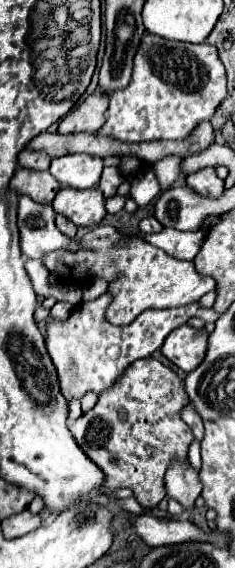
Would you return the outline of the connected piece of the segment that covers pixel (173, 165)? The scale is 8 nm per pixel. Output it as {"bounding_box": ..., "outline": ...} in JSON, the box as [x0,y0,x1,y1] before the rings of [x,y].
{"bounding_box":[154,157,182,191],"outline":[[[166,157],[166,159],[162,159],[162,161],[158,161],[154,165],[154,173],[156,173],[156,179],[158,179],[162,191],[172,187],[172,183],[178,179],[178,175],[180,175],[180,171],[178,171],[180,161],[182,161],[180,157]]]}

